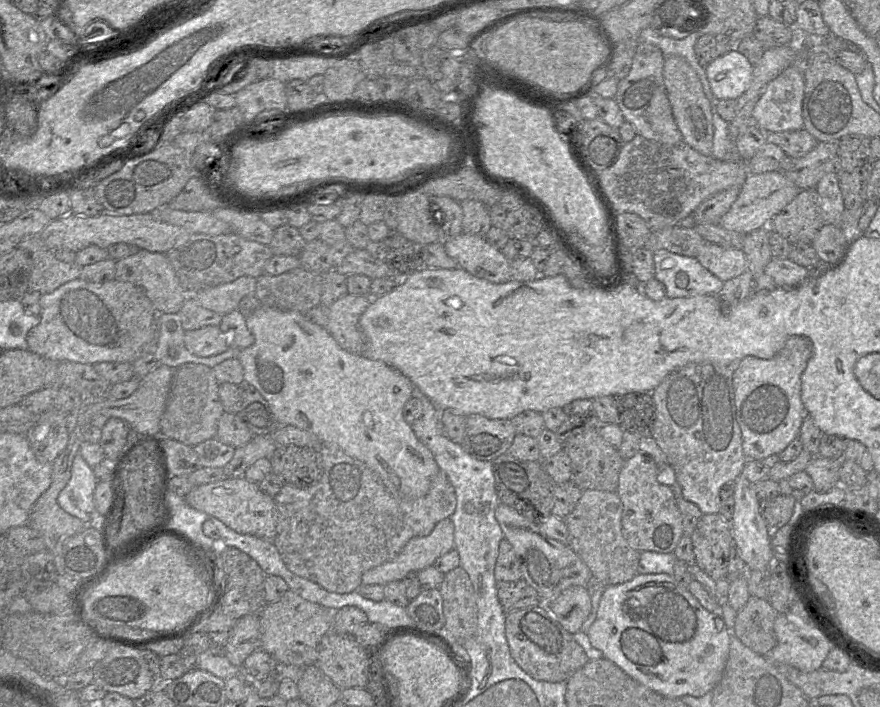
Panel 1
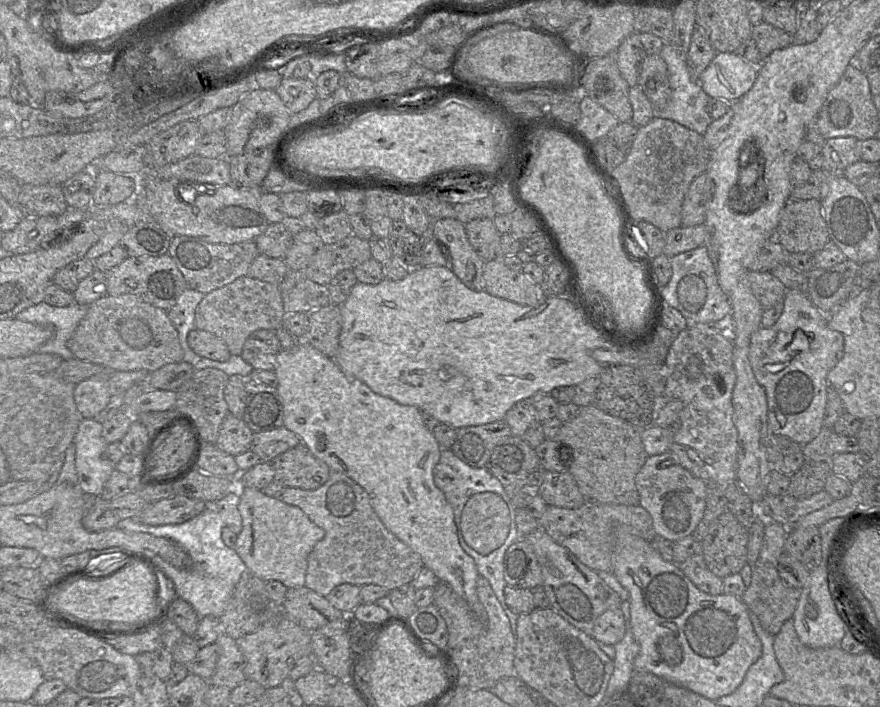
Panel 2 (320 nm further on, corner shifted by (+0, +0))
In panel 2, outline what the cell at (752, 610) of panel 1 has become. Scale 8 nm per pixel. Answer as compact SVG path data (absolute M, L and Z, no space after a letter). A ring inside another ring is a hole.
M757 560L752 568L752 580L741 599L749 612L754 613L762 628L777 635L783 624L792 619L801 590L786 586L775 564Z

